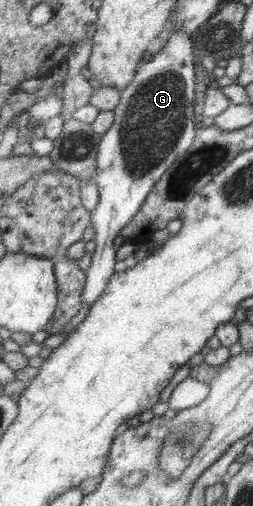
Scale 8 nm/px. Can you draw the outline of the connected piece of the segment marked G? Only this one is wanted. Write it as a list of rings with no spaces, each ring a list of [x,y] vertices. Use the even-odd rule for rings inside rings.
[[[166,27],[163,34],[166,38],[165,45],[151,59],[137,65],[133,79],[120,90],[119,103],[114,107],[114,120],[107,131],[101,136],[96,148],[96,175],[91,179],[98,190],[98,201],[90,212],[90,227],[93,230],[95,250],[91,254],[91,263],[87,268],[84,287],[81,293],[81,302],[90,306],[105,290],[109,278],[114,274],[115,249],[113,239],[119,235],[131,219],[141,208],[143,201],[161,175],[171,166],[171,163],[181,152],[191,146],[196,128],[193,123],[193,81],[195,79],[195,63],[193,63],[193,44],[190,36],[181,29]]]

